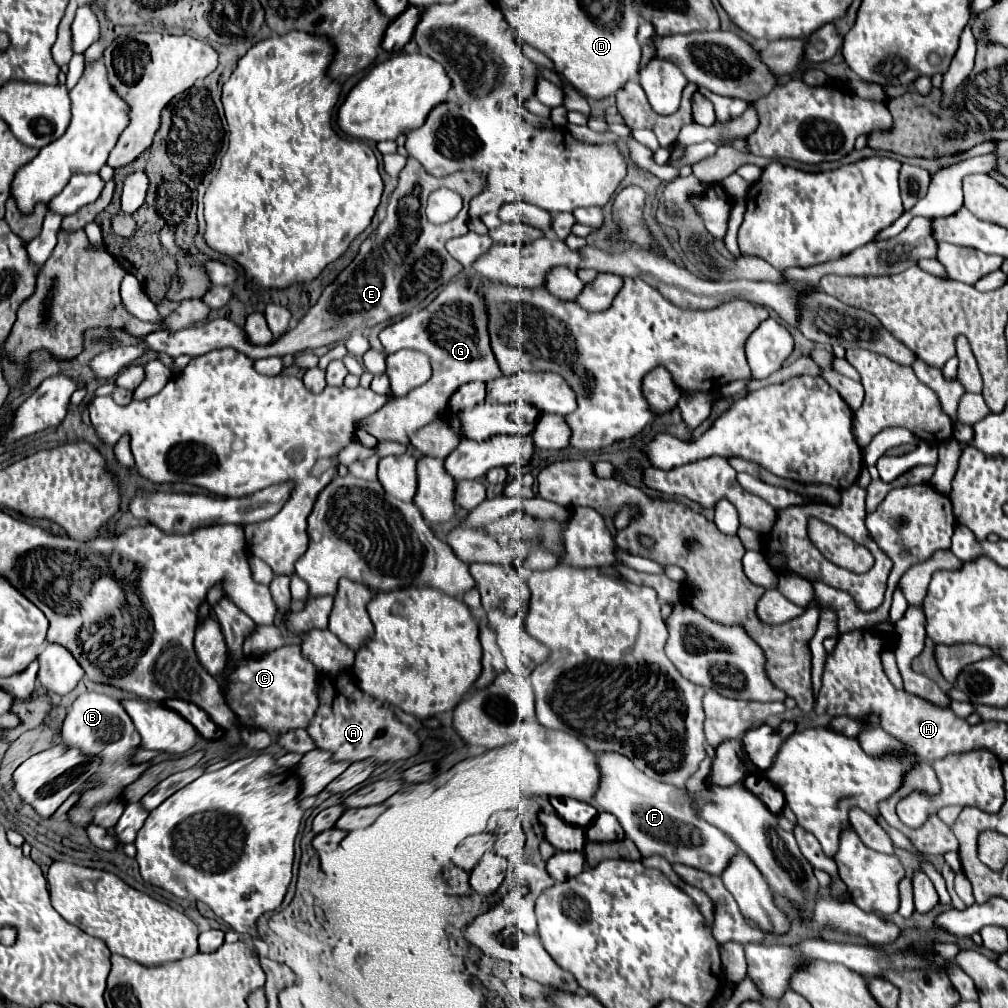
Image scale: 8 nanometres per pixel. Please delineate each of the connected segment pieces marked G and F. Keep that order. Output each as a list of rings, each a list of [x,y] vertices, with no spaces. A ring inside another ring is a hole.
[[[460,277],[452,281],[428,307],[406,315],[404,319],[380,331],[384,353],[392,355],[400,349],[422,349],[432,361],[432,379],[410,391],[404,399],[394,399],[374,415],[362,419],[358,429],[368,431],[378,441],[408,443],[410,433],[440,417],[448,405],[450,395],[464,383],[490,381],[502,375],[488,337],[488,305],[478,291],[476,277]]]
[[[614,751],[596,753],[596,759],[602,779],[594,795],[594,803],[600,811],[608,811],[620,821],[626,837],[636,843],[644,857],[662,855],[670,863],[682,863],[710,875],[722,875],[730,857],[740,849],[724,831],[718,831],[718,827],[712,827],[700,817],[700,805],[706,803],[706,791],[690,795],[688,789],[678,789],[658,779],[650,779],[638,771],[628,757]]]

